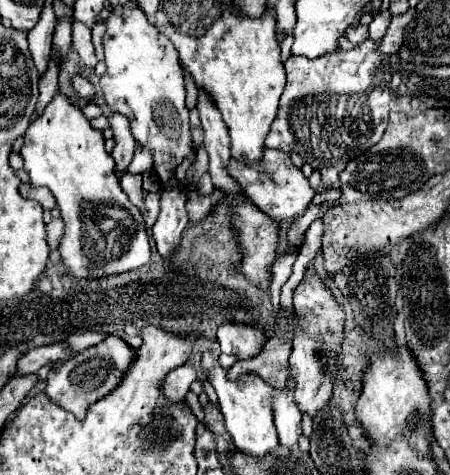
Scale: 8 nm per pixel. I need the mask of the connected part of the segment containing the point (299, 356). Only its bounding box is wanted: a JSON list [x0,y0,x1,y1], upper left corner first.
[290,271,344,421]

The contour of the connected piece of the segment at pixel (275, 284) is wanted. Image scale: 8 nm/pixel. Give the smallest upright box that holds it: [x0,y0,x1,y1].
[270,249,298,311]

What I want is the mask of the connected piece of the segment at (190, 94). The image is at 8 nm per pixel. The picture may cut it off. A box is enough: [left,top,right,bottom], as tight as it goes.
[184,72,198,109]

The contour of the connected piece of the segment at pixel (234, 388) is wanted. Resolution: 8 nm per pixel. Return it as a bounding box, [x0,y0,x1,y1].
[202,353,278,459]

